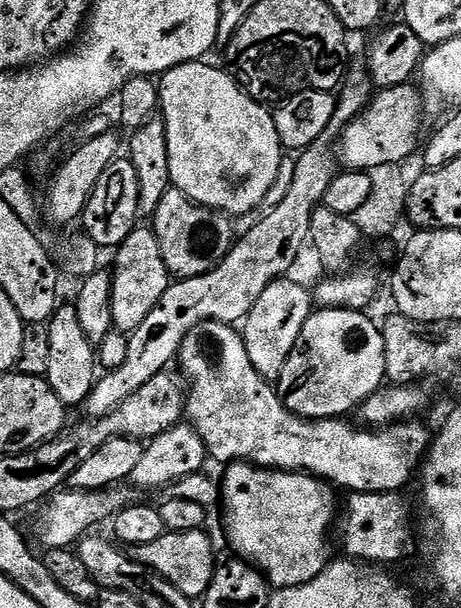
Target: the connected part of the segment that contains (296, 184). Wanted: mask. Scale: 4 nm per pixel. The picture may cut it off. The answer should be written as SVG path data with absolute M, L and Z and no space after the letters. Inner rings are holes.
M363 69L355 70L347 75L339 91L336 111L326 132L322 132L319 140L296 158L294 180L282 202L260 224L253 226L250 232L233 241L232 251L225 256L222 264L202 276L182 278L168 285L162 300L158 300L150 316L146 316L146 320L142 320L142 324L138 324L138 328L128 334L125 362L117 370L107 371L84 401L82 410L83 413L88 413L85 415L89 419L101 418L114 412L120 407L122 400L134 396L134 392L138 392L142 384L147 384L154 380L154 376L167 371L171 367L168 365L177 361L182 340L186 340L186 336L198 324L243 323L250 308L254 308L258 296L262 296L262 292L266 292L272 282L285 277L289 273L288 269L299 260L304 245L307 247L310 242L312 213L323 203L326 188L330 188L338 173L334 143L344 133L345 127L363 113L374 94L369 75Z

